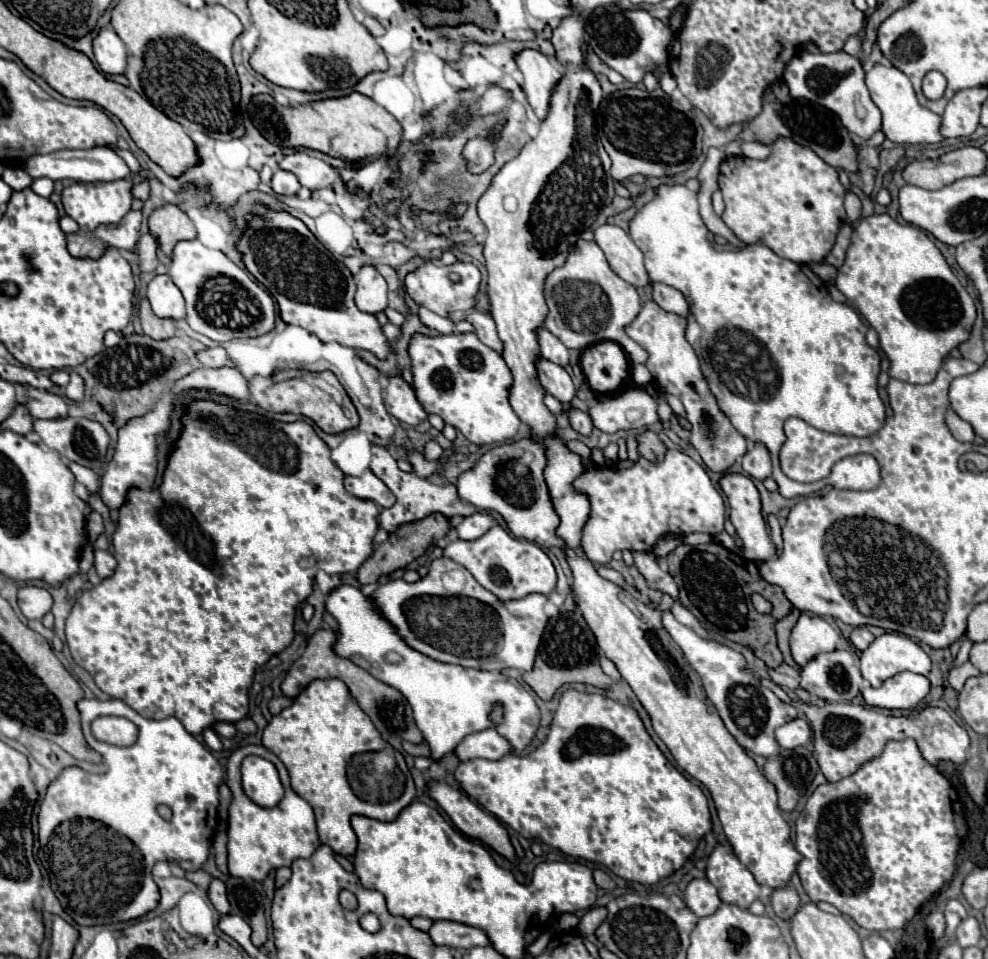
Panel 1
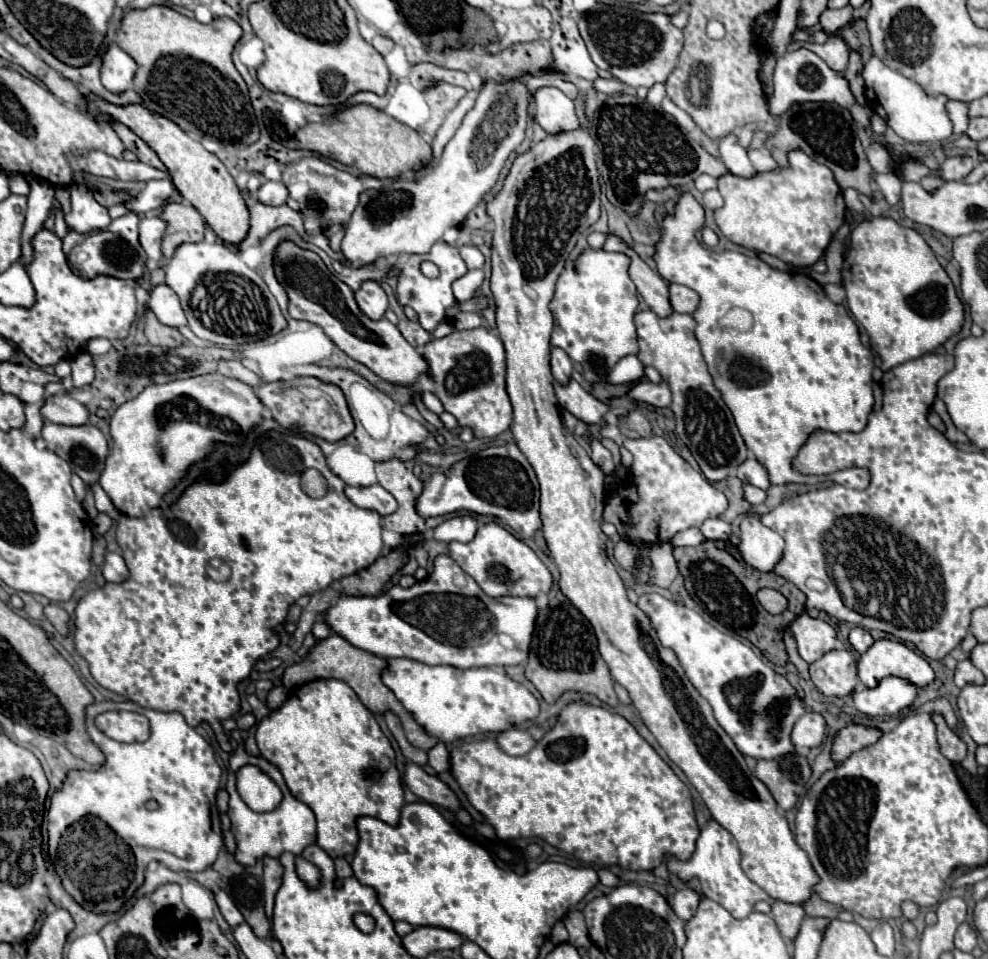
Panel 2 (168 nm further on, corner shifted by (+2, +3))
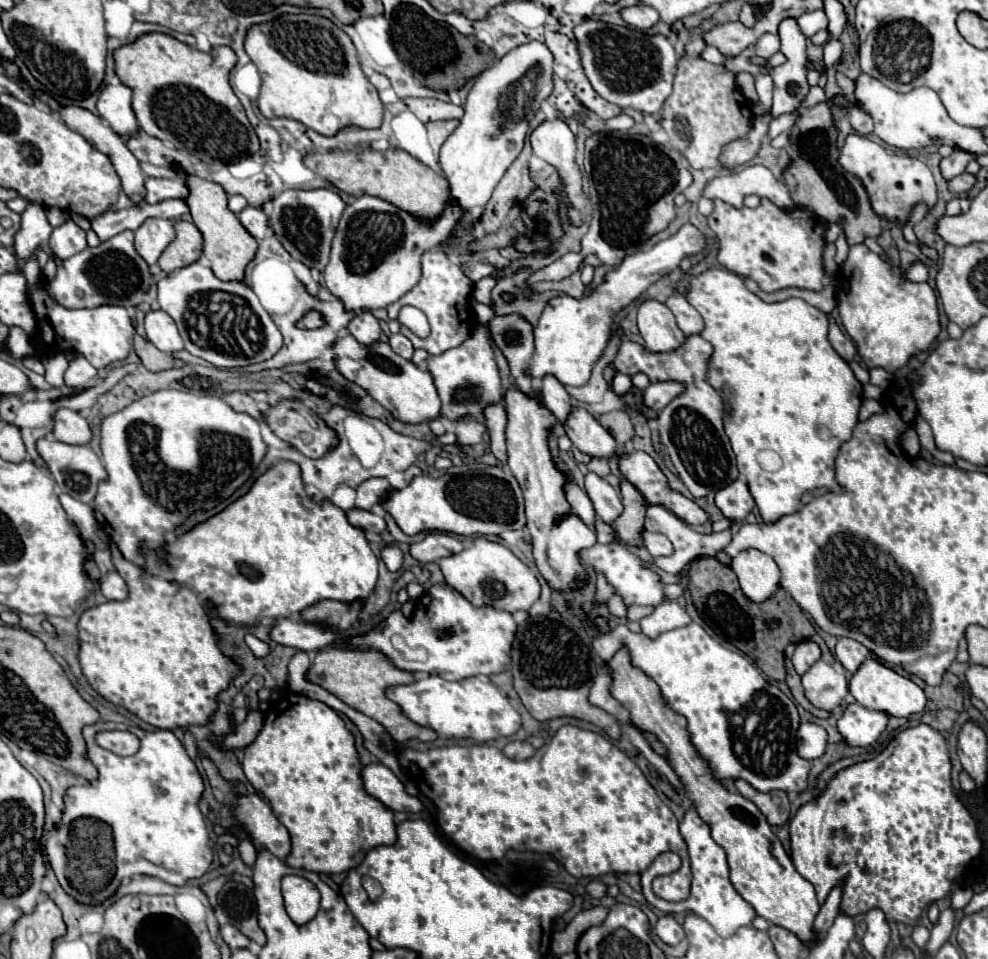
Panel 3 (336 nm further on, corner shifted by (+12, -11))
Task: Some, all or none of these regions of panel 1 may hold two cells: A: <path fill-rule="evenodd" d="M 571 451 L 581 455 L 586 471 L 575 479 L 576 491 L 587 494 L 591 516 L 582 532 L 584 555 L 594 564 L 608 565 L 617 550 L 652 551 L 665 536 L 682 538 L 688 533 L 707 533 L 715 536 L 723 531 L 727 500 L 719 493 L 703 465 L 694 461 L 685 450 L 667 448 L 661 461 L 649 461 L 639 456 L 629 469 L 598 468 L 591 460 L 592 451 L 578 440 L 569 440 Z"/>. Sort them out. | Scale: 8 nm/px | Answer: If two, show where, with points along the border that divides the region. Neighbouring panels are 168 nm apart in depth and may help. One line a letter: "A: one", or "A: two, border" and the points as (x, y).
A: one

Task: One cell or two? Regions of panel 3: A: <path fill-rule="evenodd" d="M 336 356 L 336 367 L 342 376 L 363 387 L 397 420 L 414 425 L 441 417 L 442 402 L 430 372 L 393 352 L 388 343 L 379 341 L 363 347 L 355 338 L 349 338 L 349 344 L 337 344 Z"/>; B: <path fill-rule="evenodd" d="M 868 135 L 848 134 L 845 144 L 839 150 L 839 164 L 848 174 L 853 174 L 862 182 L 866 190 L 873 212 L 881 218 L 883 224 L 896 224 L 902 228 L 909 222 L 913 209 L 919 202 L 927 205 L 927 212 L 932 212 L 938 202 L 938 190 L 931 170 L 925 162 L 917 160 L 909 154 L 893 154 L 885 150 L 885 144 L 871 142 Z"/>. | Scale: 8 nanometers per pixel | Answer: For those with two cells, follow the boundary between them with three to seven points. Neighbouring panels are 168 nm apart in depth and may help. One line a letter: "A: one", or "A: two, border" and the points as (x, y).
A: one
B: one

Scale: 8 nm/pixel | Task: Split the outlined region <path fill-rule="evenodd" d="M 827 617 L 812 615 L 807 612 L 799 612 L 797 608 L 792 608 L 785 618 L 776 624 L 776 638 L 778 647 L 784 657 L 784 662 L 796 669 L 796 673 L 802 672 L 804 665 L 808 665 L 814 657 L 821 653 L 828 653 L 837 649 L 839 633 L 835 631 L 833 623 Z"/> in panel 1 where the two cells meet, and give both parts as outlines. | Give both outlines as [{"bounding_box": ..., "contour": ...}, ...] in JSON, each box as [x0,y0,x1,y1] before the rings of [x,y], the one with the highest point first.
[{"bounding_box":[776,608,802,674],"contour":[[[792,608],[791,612],[776,624],[776,638],[778,641],[778,647],[784,657],[784,662],[787,663],[787,665],[790,665],[793,669],[796,669],[797,674],[802,672],[802,668],[795,664],[795,660],[793,660],[793,657],[791,656],[790,636],[800,615],[801,612],[799,612],[797,608]]]},{"bounding_box":[790,612,839,667],"contour":[[[801,612],[790,636],[790,652],[795,664],[804,667],[814,657],[837,649],[839,633],[827,617]]]}]

